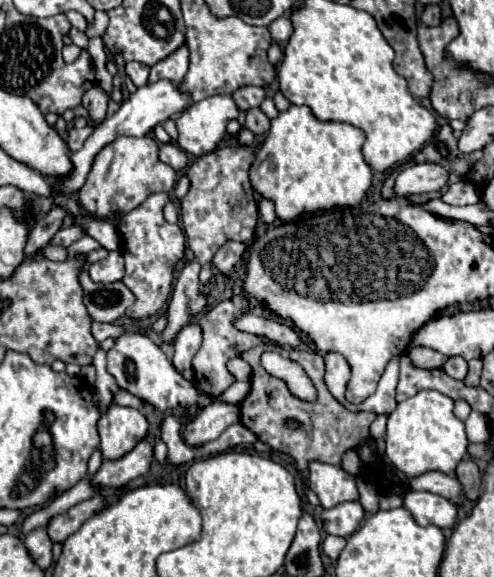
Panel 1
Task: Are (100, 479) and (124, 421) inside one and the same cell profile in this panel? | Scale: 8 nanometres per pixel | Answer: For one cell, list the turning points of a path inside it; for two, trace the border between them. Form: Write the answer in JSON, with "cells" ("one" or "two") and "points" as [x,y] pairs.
{"cells":"two","points":[[103,460],[119,460],[128,452],[131,452],[138,442],[148,438]]}

